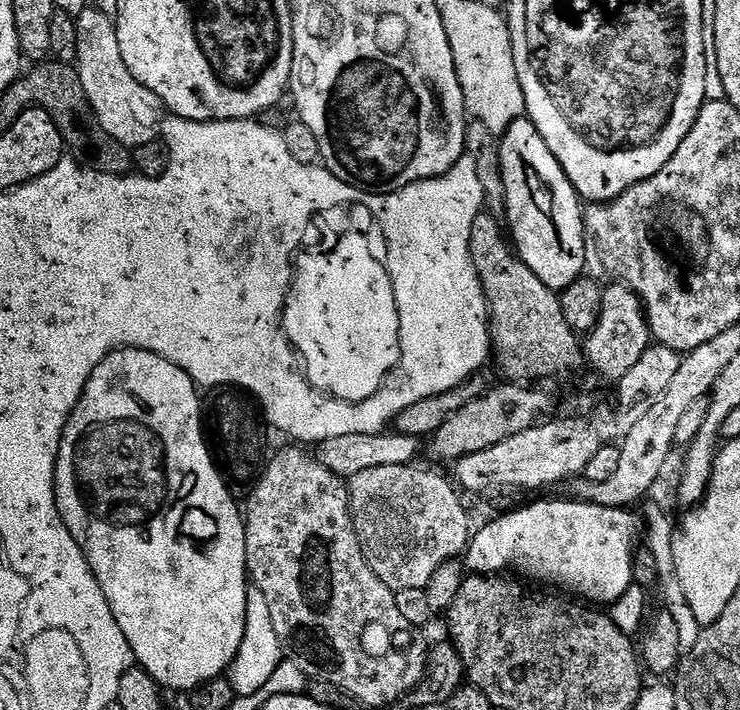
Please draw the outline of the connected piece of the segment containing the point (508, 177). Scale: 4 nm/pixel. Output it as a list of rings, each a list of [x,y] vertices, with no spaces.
[[[515,120],[499,141],[504,216],[514,251],[547,288],[560,294],[586,272],[582,198],[531,120]]]

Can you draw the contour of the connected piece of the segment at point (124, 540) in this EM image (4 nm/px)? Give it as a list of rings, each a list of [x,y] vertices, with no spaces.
[[[117,348],[92,371],[90,378],[84,383],[84,393],[68,415],[56,455],[56,505],[62,514],[62,522],[66,522],[70,534],[88,559],[90,570],[98,578],[98,586],[102,586],[102,594],[106,594],[106,602],[114,614],[114,622],[118,622],[118,630],[126,634],[133,661],[147,671],[161,689],[173,688],[183,694],[206,685],[231,665],[244,637],[244,618],[250,595],[242,508],[241,505],[240,508],[236,505],[239,504],[237,497],[232,495],[228,485],[218,474],[208,453],[204,441],[204,425],[200,423],[202,396],[196,392],[199,392],[198,385],[190,378],[190,374],[174,366],[174,362],[166,362],[166,358],[141,348]]]

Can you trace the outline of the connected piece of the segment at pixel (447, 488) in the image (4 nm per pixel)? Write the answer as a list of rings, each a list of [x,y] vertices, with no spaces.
[[[415,463],[402,466],[377,466],[374,470],[362,470],[347,481],[348,508],[352,511],[352,529],[360,543],[362,554],[378,574],[382,582],[390,589],[429,587],[432,575],[447,562],[451,556],[465,551],[470,539],[468,512],[460,501],[461,493],[451,479],[439,476],[436,472],[427,472],[416,468]]]

